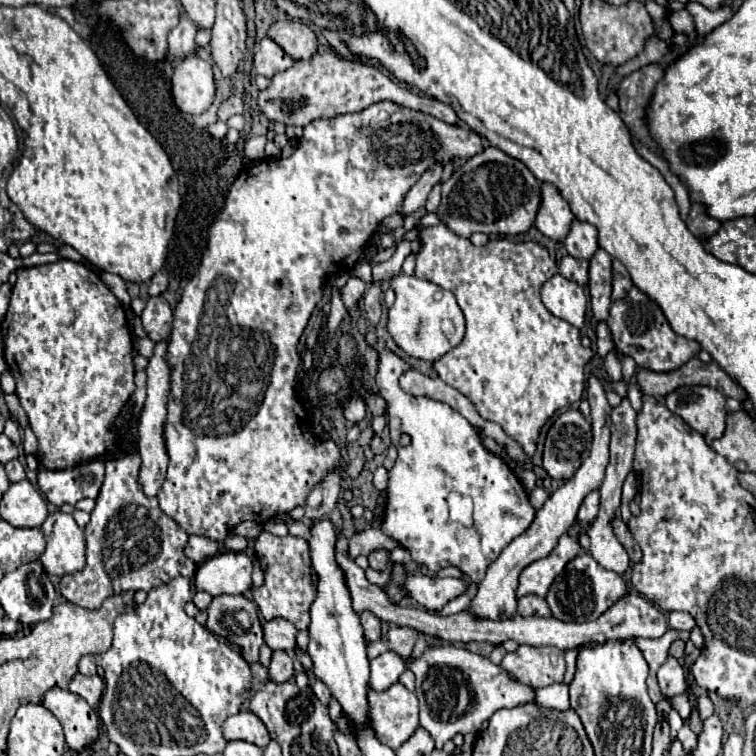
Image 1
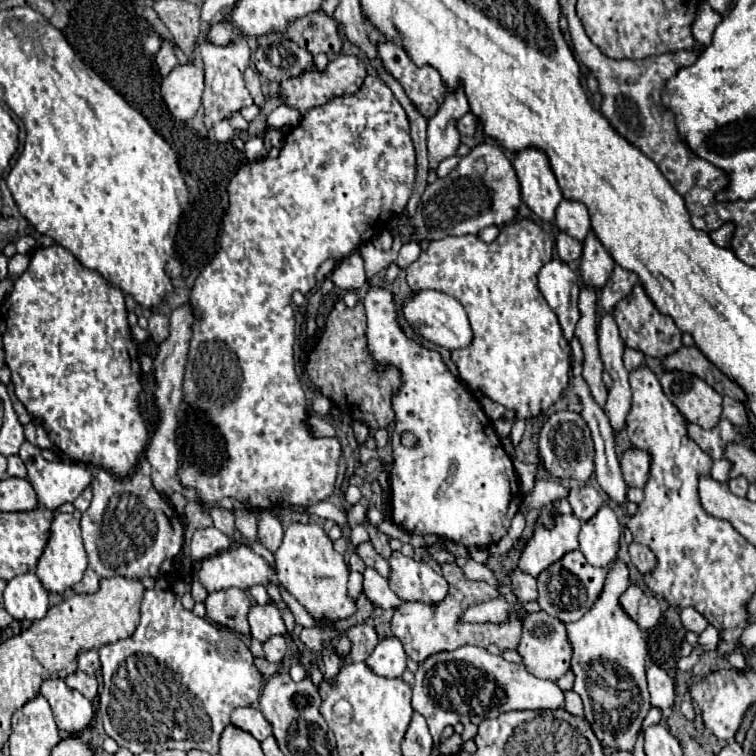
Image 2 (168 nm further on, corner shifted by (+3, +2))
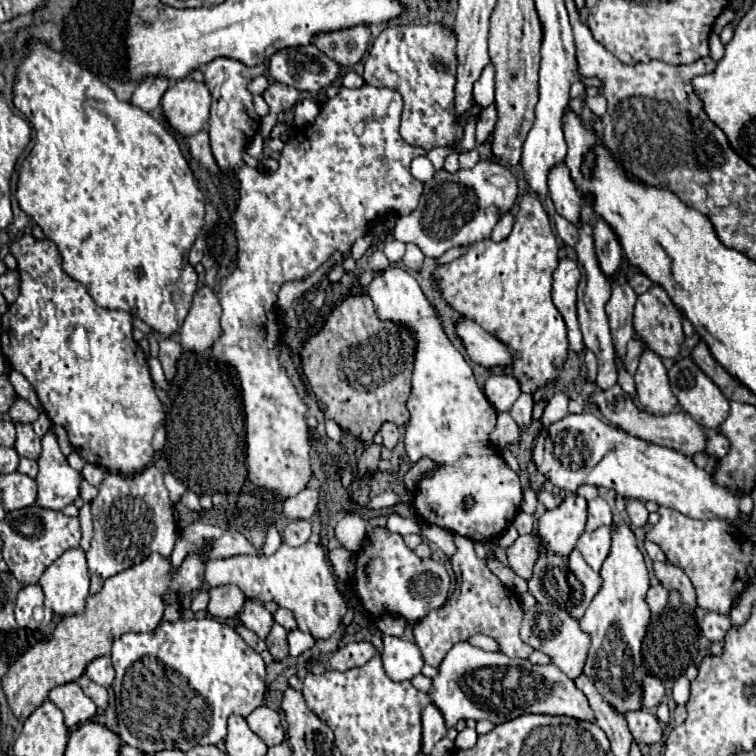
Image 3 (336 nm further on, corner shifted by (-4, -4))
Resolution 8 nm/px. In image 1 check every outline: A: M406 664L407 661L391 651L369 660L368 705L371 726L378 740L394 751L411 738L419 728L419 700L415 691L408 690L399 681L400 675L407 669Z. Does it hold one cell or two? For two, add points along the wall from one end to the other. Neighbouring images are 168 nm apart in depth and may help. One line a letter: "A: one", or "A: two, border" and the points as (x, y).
A: two, border (398, 682), (393, 683), (383, 691), (377, 691), (372, 687), (369, 688)

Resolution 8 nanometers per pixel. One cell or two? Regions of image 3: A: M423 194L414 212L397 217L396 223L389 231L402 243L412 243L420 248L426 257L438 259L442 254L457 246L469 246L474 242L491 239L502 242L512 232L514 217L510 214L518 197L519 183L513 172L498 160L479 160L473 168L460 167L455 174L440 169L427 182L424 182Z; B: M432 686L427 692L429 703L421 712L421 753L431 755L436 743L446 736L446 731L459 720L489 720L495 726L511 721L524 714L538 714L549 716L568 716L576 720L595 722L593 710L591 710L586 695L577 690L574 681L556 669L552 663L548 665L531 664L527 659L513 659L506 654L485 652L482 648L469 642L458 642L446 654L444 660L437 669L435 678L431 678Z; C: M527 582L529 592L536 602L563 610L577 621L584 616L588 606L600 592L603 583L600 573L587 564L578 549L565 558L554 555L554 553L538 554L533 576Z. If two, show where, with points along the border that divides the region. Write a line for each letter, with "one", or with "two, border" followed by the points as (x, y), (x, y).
A: two, border (509, 213), (506, 213), (495, 224), (490, 233), (491, 238)
B: two, border (429, 702), (443, 718), (446, 729)
C: one

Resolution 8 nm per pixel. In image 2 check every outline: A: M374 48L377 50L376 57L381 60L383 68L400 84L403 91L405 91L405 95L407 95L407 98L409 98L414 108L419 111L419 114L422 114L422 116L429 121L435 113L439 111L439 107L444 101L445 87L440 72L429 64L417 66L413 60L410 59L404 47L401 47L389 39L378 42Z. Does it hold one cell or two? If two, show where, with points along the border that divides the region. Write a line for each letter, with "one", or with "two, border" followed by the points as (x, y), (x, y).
A: one

